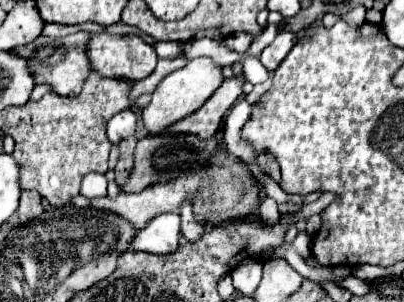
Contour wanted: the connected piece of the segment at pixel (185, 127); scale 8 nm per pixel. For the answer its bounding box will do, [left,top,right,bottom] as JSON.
[167,73,245,139]

